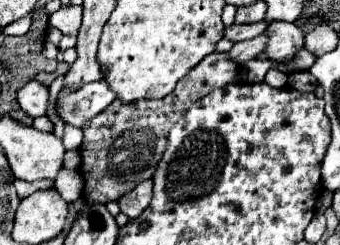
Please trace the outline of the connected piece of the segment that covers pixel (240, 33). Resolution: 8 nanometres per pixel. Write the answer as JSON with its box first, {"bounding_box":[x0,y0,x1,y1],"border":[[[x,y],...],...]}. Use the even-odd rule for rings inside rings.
{"bounding_box":[223,22,267,42],"border":[[[257,22],[257,24],[231,24],[231,26],[225,26],[223,38],[231,40],[231,42],[251,40],[251,38],[257,38],[259,34],[263,34],[265,28],[267,28],[267,22]]]}

